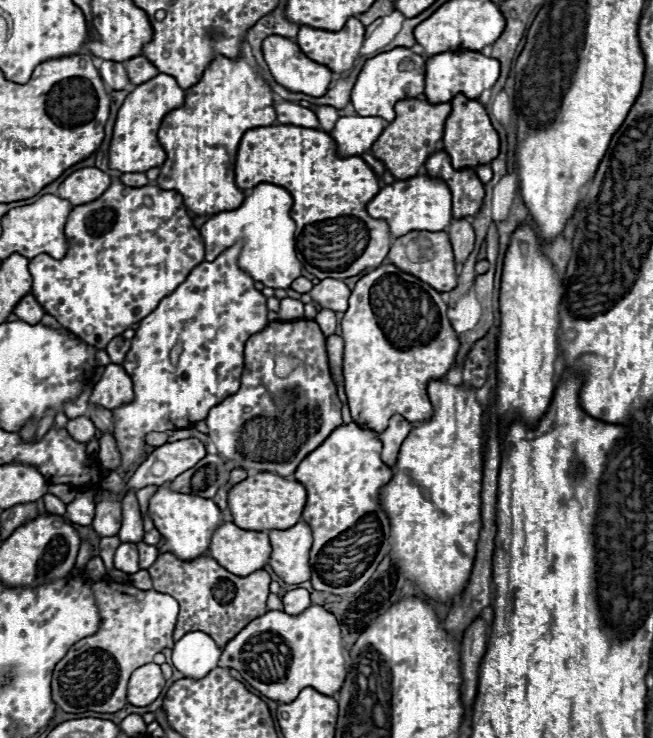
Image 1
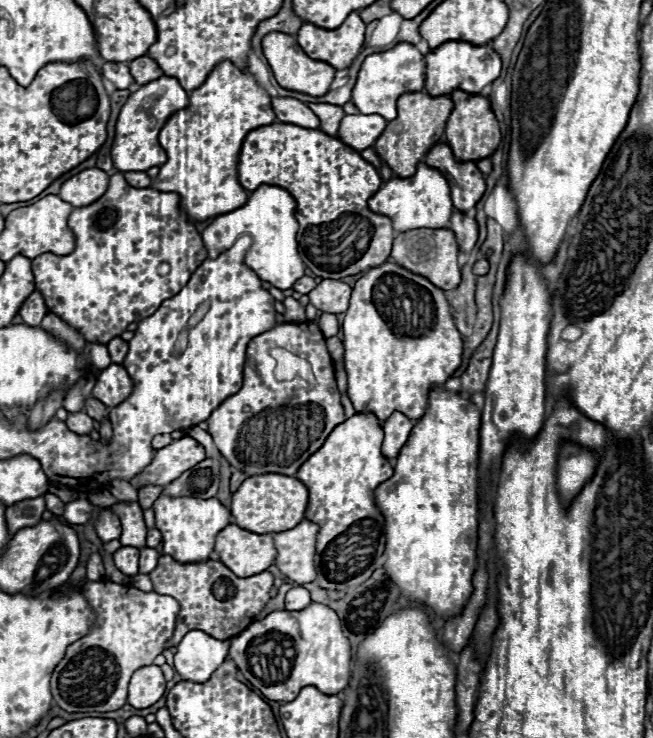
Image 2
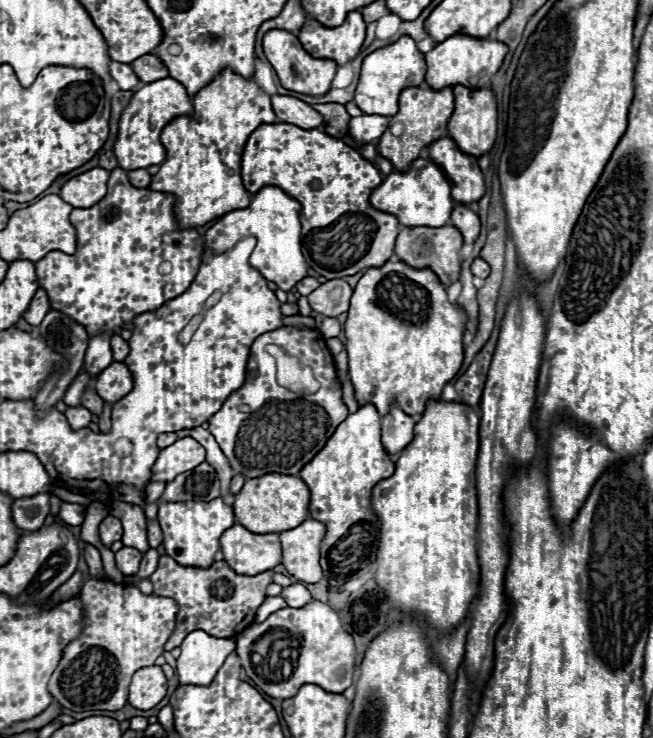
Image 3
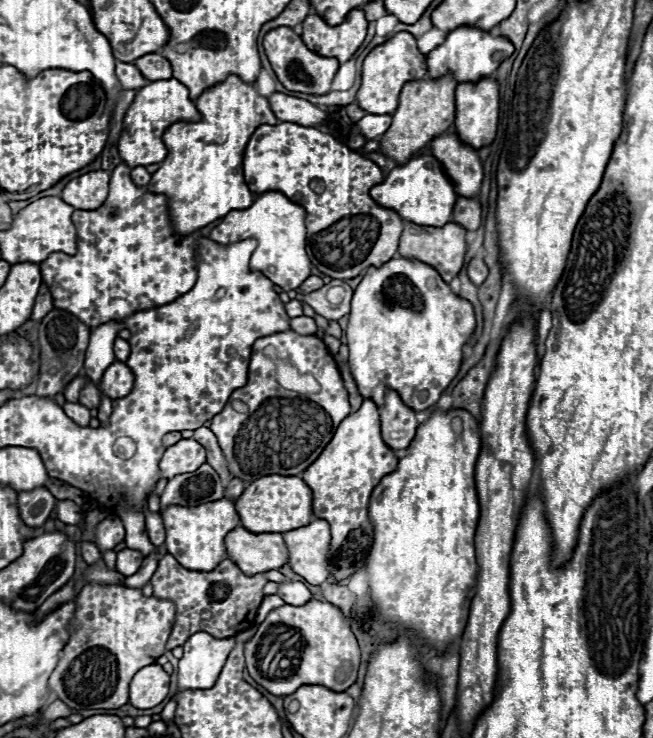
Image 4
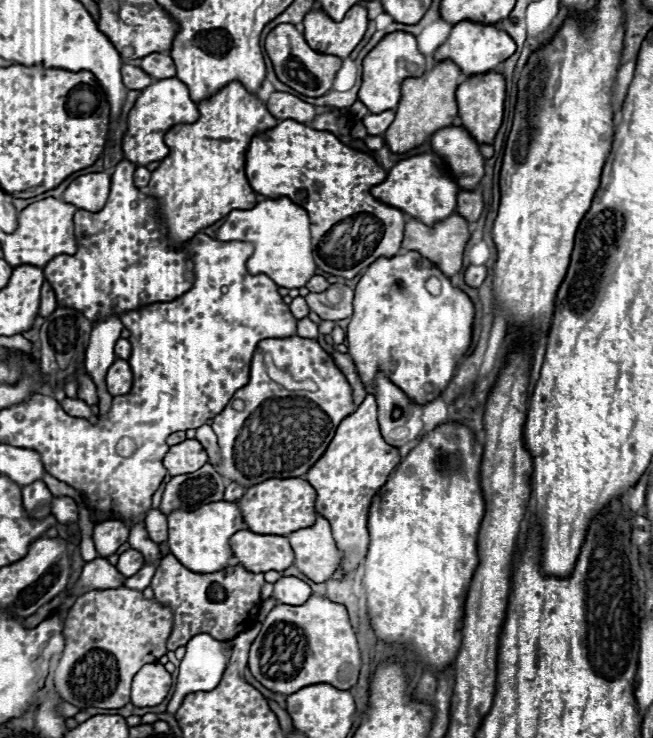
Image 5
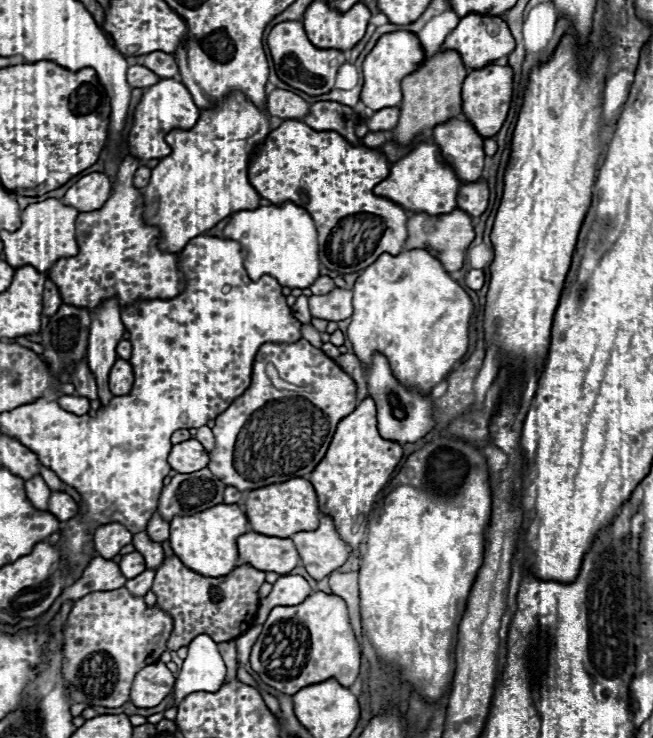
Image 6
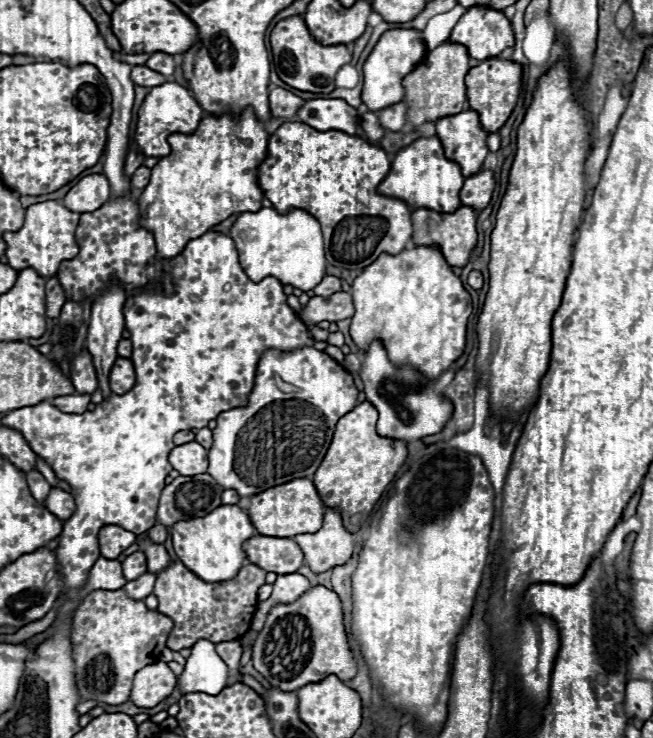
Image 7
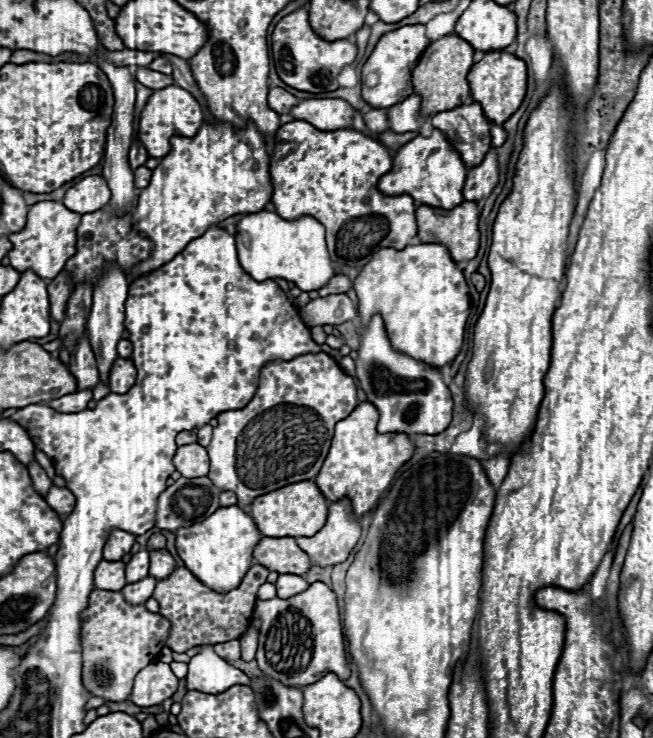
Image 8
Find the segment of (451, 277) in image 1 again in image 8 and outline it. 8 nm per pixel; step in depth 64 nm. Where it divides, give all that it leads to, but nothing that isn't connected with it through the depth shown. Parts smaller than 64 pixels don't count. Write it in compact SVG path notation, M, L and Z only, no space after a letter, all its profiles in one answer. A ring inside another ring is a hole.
M462 202L460 206L446 210L446 208L428 208L428 204L418 206L416 222L418 222L418 238L420 242L444 242L448 246L450 256L460 260L472 260L480 248L480 230L478 230L480 206L472 202Z

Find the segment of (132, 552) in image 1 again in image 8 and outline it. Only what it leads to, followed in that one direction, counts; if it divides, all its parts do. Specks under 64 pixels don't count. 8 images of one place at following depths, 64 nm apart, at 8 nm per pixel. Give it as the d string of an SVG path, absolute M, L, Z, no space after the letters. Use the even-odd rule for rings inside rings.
M140 550L126 564L126 582L128 584L140 582L142 578L148 576L148 568L150 568L150 554L148 554L148 550Z

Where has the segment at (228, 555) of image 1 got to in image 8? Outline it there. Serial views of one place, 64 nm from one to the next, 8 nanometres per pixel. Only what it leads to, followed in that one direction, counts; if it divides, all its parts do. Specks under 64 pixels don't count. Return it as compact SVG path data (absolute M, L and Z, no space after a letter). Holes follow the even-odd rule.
M262 538L254 548L254 564L262 564L268 570L274 570L278 574L306 574L312 568L310 556L298 548L294 538Z

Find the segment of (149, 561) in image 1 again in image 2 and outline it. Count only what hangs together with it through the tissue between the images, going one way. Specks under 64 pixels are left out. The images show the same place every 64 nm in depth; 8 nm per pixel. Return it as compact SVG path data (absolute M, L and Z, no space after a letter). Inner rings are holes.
M142 548L140 550L140 574L150 574L152 568L158 564L158 552L154 548Z

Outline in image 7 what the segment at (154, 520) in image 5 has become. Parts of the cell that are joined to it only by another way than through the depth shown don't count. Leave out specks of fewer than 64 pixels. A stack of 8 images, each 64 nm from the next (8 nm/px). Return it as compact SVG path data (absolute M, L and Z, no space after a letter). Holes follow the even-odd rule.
M156 522L156 524L150 528L150 532L148 532L148 538L150 538L150 542L154 542L154 544L164 544L166 536L168 536L168 528L162 526L162 524L158 524L158 522Z

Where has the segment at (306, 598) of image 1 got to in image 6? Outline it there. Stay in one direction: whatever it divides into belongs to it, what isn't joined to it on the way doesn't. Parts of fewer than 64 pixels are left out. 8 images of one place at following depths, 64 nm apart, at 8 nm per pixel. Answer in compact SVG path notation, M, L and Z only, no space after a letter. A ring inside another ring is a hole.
M298 574L280 576L274 582L274 590L270 592L270 596L266 596L266 598L260 600L260 608L258 608L258 612L256 613L254 625L264 624L270 610L274 606L296 606L310 592L312 592L312 588L308 586L308 582L302 576L298 576Z

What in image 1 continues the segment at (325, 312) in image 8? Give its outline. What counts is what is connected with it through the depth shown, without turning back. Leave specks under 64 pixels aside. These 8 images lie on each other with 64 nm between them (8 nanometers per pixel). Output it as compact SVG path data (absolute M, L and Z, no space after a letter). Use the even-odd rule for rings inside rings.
M324 278L320 280L320 284L316 284L310 290L310 296L312 296L312 302L316 302L320 308L328 308L334 312L346 312L350 288L342 280Z

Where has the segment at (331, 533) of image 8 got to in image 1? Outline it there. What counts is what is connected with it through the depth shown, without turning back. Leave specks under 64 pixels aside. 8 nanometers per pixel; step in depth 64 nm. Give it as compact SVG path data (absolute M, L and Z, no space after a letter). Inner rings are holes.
M298 522L288 530L272 530L270 544L270 566L286 584L302 584L312 578L308 564L308 552L312 548L312 528L306 522Z

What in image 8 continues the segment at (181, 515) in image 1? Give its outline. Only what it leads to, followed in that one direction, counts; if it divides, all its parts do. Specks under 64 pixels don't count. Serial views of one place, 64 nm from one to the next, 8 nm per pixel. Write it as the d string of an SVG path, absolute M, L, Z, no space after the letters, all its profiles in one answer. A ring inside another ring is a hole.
M238 506L218 508L210 518L190 528L180 528L176 532L176 550L184 560L186 568L214 592L230 592L240 586L240 580L246 576L252 566L252 552L262 540L260 530L254 520L244 514Z

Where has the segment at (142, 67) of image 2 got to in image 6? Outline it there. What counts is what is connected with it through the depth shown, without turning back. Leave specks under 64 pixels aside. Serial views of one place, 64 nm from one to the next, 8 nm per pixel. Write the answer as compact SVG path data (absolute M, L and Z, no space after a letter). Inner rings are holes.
M150 52L146 54L144 66L156 72L160 78L174 78L178 74L178 64L172 54L166 52Z

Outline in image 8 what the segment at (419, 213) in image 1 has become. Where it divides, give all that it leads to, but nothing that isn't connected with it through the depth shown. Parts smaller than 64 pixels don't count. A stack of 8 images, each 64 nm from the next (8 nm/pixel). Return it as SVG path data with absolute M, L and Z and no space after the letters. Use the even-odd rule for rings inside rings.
M434 128L430 136L418 134L398 150L398 154L394 156L392 170L380 178L378 188L380 192L390 196L410 194L418 204L456 208L458 204L464 202L464 196L460 196L460 188L464 188L466 174L468 174L468 168L460 152L452 146L450 138L442 130Z

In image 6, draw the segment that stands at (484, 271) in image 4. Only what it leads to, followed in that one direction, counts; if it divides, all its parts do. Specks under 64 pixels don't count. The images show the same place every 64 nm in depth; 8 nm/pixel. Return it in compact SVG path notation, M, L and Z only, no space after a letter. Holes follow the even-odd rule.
M472 268L472 270L468 272L468 276L466 276L466 284L468 284L468 288L472 288L472 290L480 290L482 284L484 284L484 270Z

